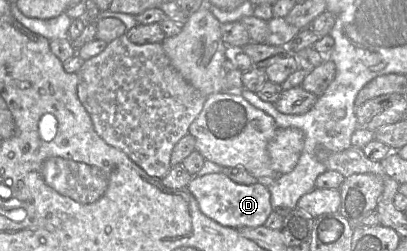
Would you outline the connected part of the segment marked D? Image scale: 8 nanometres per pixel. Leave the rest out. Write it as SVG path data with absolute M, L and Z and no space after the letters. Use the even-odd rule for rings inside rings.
M212 173L193 176L186 189L195 197L200 211L206 217L225 227L261 227L272 213L268 182L242 185L222 173Z

